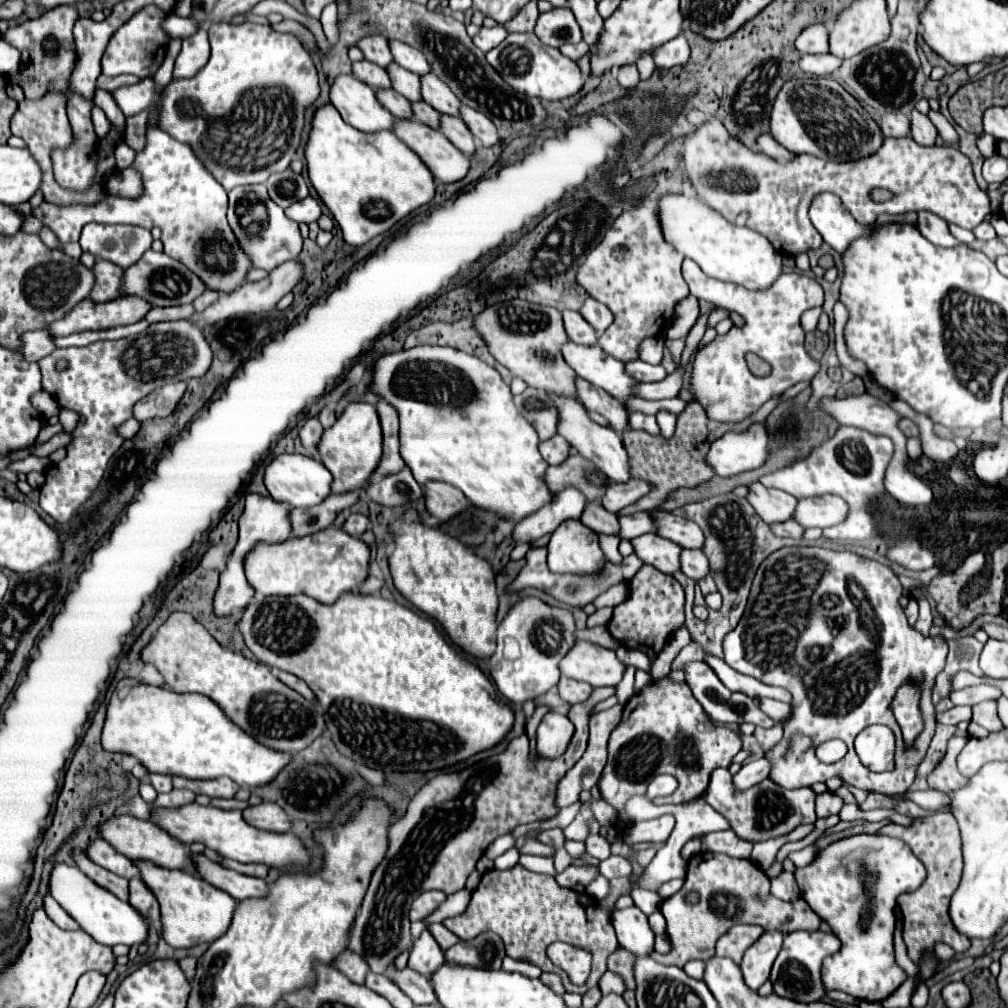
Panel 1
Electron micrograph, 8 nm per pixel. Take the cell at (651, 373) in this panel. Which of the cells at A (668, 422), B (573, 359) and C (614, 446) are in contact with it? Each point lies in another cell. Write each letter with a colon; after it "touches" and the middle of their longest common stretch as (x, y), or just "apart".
A: apart
B: touches (629, 373)
C: apart

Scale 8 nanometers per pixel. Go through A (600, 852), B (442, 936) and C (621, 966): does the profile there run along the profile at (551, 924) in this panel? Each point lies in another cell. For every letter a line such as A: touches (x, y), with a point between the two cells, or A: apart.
A: apart
B: touches (450, 930)
C: touches (607, 958)

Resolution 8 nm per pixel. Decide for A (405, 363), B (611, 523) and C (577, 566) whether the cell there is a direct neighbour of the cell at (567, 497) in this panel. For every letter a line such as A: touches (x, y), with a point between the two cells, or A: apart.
A: touches (534, 512)
B: touches (583, 510)
C: touches (563, 522)

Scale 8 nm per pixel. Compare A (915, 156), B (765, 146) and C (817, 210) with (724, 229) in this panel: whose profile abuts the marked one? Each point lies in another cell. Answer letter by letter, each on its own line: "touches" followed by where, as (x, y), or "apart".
A: touches (713, 208)
B: apart
C: apart

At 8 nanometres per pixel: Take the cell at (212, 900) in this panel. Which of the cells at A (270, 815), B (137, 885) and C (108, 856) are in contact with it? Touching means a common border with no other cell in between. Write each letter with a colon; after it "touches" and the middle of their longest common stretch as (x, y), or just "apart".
A: apart
B: touches (153, 895)
C: touches (137, 867)

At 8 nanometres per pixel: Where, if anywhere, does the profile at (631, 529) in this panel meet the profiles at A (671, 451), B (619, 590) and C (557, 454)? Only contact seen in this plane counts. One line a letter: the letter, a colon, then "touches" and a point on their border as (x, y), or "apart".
A: touches (634, 513)
B: apart
C: apart

